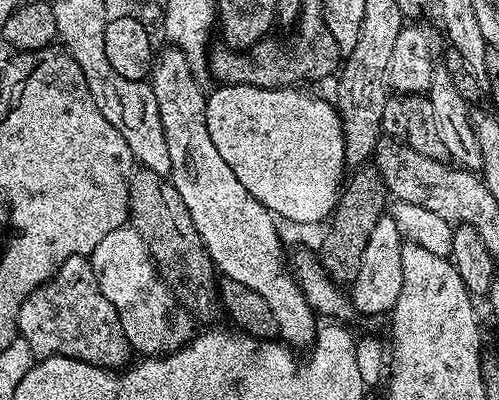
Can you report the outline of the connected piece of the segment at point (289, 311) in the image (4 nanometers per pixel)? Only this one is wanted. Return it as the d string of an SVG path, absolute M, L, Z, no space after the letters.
M175 46L166 49L162 56L160 53L156 57L151 83L171 154L169 173L173 188L179 190L179 198L183 198L183 206L187 206L187 214L191 214L191 222L195 222L195 230L199 230L199 238L203 238L203 246L207 246L218 273L226 280L243 282L243 286L265 299L267 306L271 306L271 314L275 314L282 341L291 346L312 345L319 331L319 317L297 284L287 256L285 260L281 236L277 233L278 221L235 178L235 170L215 150L215 142L207 134L206 93L201 93L188 58Z

